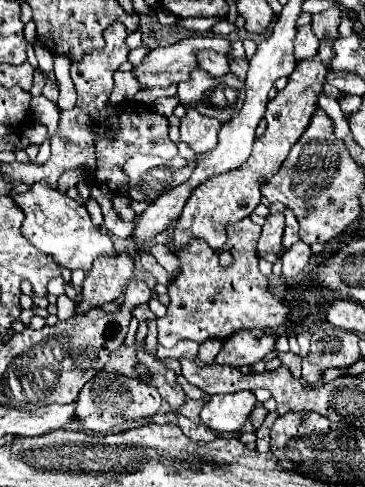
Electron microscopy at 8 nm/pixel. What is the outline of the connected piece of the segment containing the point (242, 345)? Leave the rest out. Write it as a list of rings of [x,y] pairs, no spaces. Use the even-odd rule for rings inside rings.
[[[240,331],[228,341],[224,341],[222,351],[216,355],[214,365],[232,365],[232,367],[242,367],[242,365],[252,365],[260,359],[264,359],[266,353],[274,349],[276,335],[264,335],[262,331]]]

